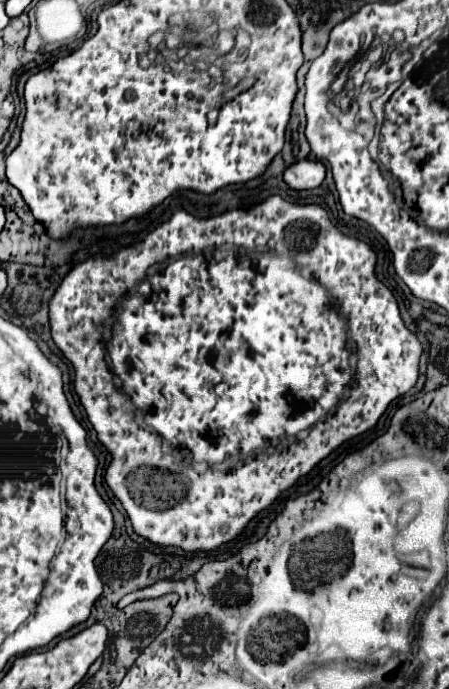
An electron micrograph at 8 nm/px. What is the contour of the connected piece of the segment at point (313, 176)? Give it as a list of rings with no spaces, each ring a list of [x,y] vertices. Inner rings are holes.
[[[299,160],[285,170],[283,180],[291,190],[313,190],[325,180],[325,166],[321,162]]]

